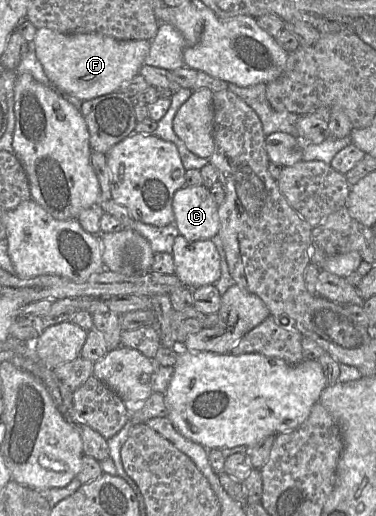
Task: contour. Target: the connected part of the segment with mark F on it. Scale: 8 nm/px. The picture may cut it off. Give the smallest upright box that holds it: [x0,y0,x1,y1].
[33,28,150,101]

